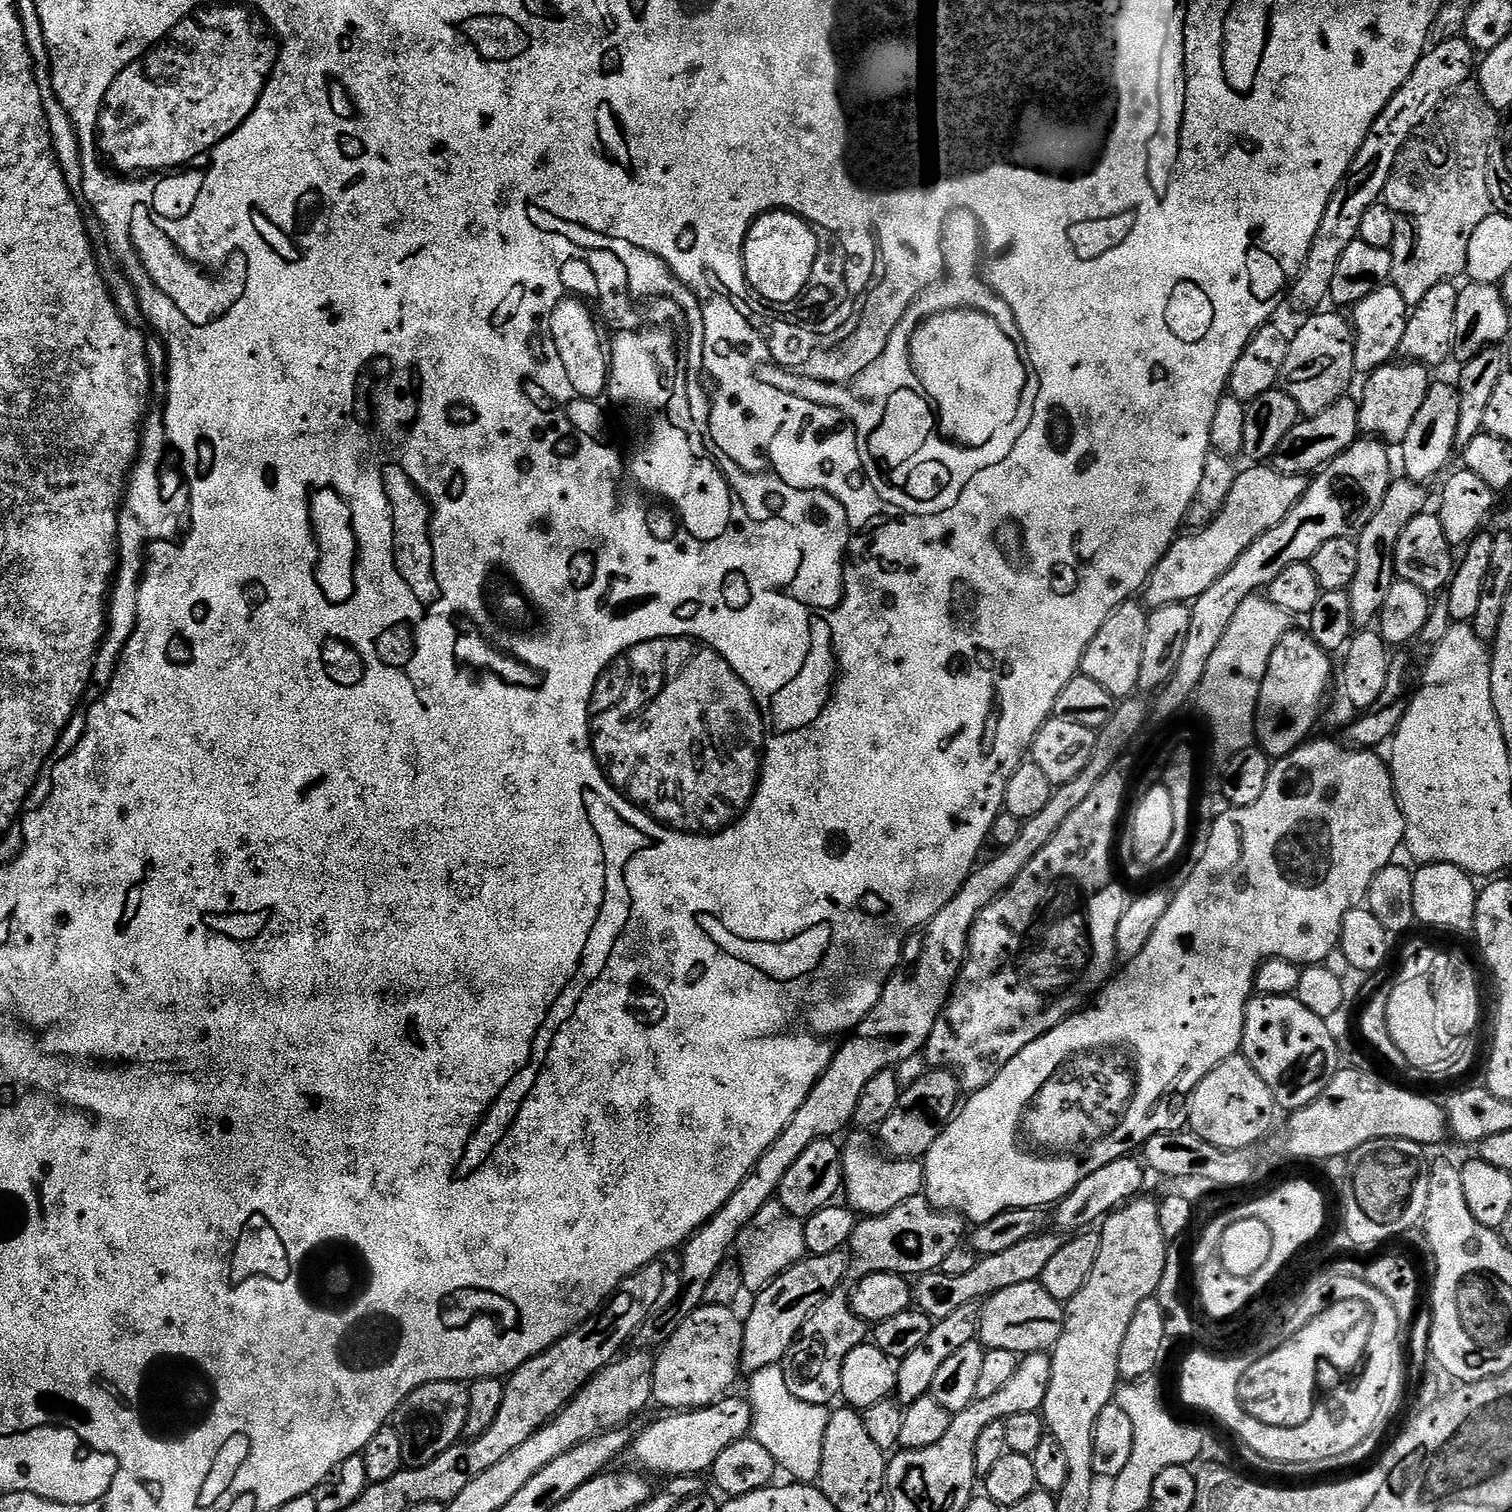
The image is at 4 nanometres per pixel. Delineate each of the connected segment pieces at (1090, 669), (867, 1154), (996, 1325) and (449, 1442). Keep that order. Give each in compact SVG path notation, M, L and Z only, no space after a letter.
M1139 599L1125 600L1106 618L1102 630L1094 634L1086 654L1082 654L1080 672L1086 678L1094 678L1102 690L1114 698L1128 698L1137 691L1138 670L1142 670L1142 649L1146 642L1146 626L1149 609Z
M853 1131L853 1136L842 1144L844 1174L842 1177L842 1196L845 1196L847 1207L861 1217L881 1216L894 1206L902 1206L906 1198L921 1195L924 1190L924 1166L916 1158L889 1158L872 1149L865 1133Z
M1034 1280L998 1290L998 1294L989 1296L980 1304L979 1343L985 1349L1010 1350L1017 1354L1051 1350L1064 1329L1065 1311L1065 1305L1050 1298L1044 1287Z
M439 1380L410 1393L398 1406L390 1421L390 1426L398 1434L398 1443L402 1446L404 1467L426 1466L434 1462L438 1454L442 1454L457 1443L464 1436L467 1413L468 1389L463 1383Z

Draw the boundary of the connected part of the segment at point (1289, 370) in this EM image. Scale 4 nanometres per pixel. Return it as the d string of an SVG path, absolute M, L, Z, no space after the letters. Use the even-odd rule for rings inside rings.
M1332 312L1312 314L1291 337L1288 346L1288 361L1284 367L1283 383L1290 398L1294 400L1305 417L1317 416L1322 410L1345 399L1352 376L1356 370L1356 337L1347 319ZM1321 315L1321 316L1320 316Z

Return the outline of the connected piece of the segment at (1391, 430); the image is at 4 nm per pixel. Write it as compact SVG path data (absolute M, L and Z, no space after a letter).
M1415 362L1400 363L1386 364L1371 373L1364 388L1364 400L1359 401L1361 433L1389 445L1399 445L1410 434L1414 418L1418 418L1418 410L1422 410L1422 402L1426 402L1426 394L1433 386L1433 381L1428 380L1427 367Z

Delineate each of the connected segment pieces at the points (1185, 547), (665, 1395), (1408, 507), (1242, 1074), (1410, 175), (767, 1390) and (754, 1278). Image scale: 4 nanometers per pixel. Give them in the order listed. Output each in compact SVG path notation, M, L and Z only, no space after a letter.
M1256 466L1237 475L1224 507L1215 513L1212 524L1206 530L1181 535L1166 550L1164 557L1148 575L1148 583L1142 589L1142 600L1149 609L1188 604L1198 599L1262 534L1278 526L1290 514L1290 510L1304 497L1310 483L1307 476L1278 474L1275 466Z
M704 1304L678 1326L654 1360L652 1399L664 1410L695 1410L715 1404L729 1395L728 1387L740 1372L744 1326L741 1317L723 1304Z
M1407 478L1393 479L1388 487L1386 498L1382 498L1382 506L1378 506L1378 514L1370 518L1368 525L1358 534L1358 572L1354 574L1354 582L1347 589L1352 607L1352 623L1356 626L1368 626L1380 615L1382 602L1386 602L1386 594L1391 590L1396 576L1396 547L1398 538L1406 526L1421 512L1429 507L1427 487L1421 486Z
M1237 1054L1226 1058L1226 1062L1210 1070L1210 1074L1206 1074L1206 1078L1198 1082L1198 1086L1186 1101L1186 1124L1192 1134L1212 1143L1214 1147L1227 1152L1236 1151L1239 1148L1259 1145L1259 1140L1272 1128L1272 1111L1277 1111L1277 1108L1278 1105L1272 1099L1266 1082L1258 1078L1254 1066L1250 1066L1250 1062L1243 1054Z
M1477 98L1477 100L1468 100L1465 102L1461 108L1456 108L1452 112L1452 117L1449 118L1448 121L1445 122L1444 125L1441 123L1439 125L1440 128L1440 136L1436 142L1430 143L1424 150L1424 152L1416 153L1412 158L1407 157L1406 159L1401 158L1398 163L1396 163L1396 169L1394 170L1394 174L1390 178L1390 182L1386 186L1386 190L1384 191L1384 199L1383 203L1387 205L1387 207L1391 208L1393 212L1399 214L1401 217L1406 216L1411 220L1411 226L1416 229L1416 236L1413 238L1412 242L1408 241L1408 224L1404 221L1404 218L1397 219L1396 222L1396 241L1392 244L1390 249L1392 253L1392 278L1391 283L1393 287L1395 287L1400 294L1402 294L1402 298L1408 296L1406 302L1410 300L1416 300L1419 304L1422 302L1424 298L1426 298L1426 294L1430 290L1434 290L1434 286L1438 286L1442 283L1447 283L1451 280L1456 280L1459 275L1462 276L1468 267L1468 252L1470 246L1470 238L1474 238L1474 230L1478 230L1478 226L1482 226L1482 222L1487 216L1493 215L1494 212L1494 188L1490 183L1490 169L1493 167L1492 164L1492 147L1497 147L1498 141L1502 136L1502 127L1500 128L1500 120L1502 120L1501 113L1498 113L1487 103L1487 101L1483 98Z
M780 1364L766 1366L766 1370L751 1373L746 1399L752 1405L751 1439L757 1440L766 1450L770 1450L770 1458L774 1458L777 1469L781 1473L789 1472L793 1481L801 1484L812 1484L819 1481L822 1470L822 1438L826 1438L826 1426L830 1415L829 1405L802 1402L802 1398L794 1398L790 1390L786 1390L786 1378Z
M774 1198L766 1202L758 1210L758 1214L754 1214L752 1221L740 1231L734 1248L737 1253L740 1251L738 1267L744 1279L744 1288L750 1290L749 1293L758 1293L767 1284L774 1282L774 1278L781 1276L787 1268L804 1259L806 1238L801 1217L791 1216L786 1206L782 1206L779 1199Z

